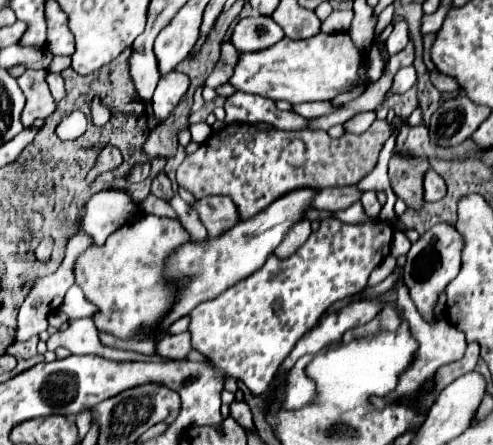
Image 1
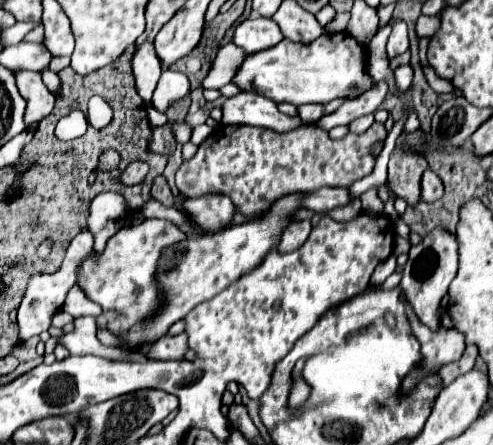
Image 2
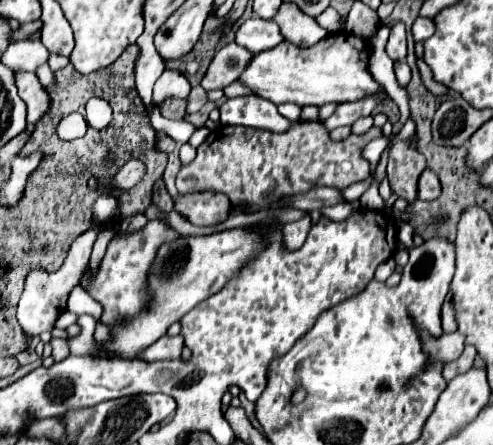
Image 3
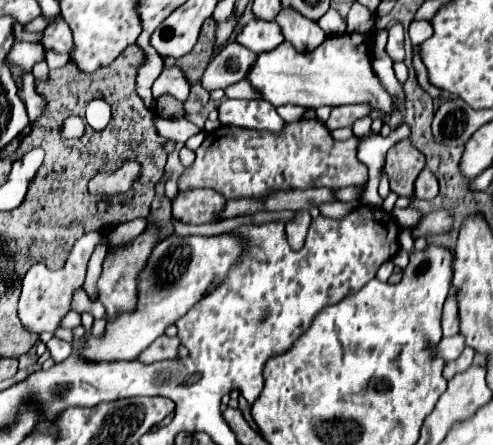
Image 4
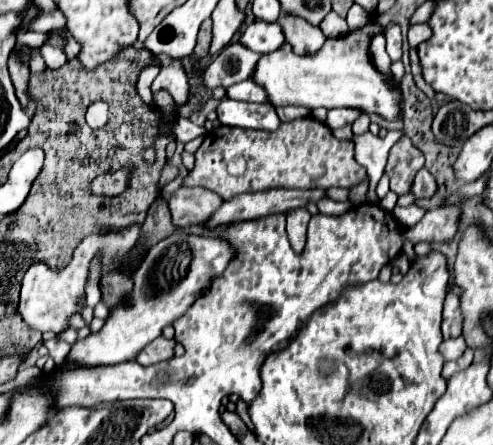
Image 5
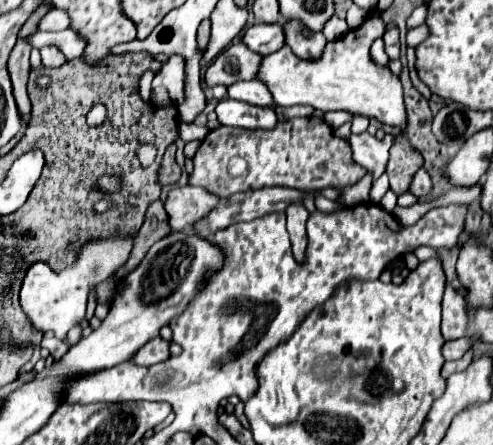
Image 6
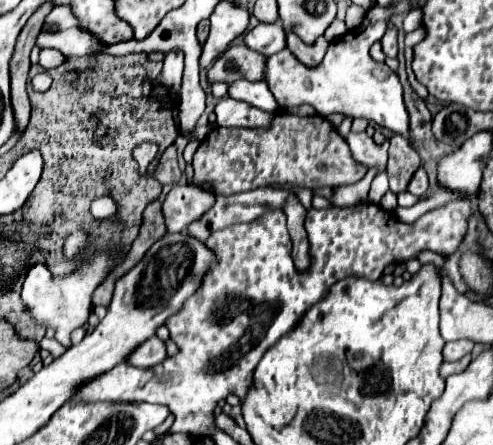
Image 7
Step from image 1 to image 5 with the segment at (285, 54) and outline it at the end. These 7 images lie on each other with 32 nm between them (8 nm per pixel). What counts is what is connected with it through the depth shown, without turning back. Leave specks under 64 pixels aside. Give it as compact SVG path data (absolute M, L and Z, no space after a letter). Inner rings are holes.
M372 18L364 28L352 30L344 36L326 40L322 50L312 56L298 56L286 42L276 52L264 54L252 76L254 82L262 84L274 106L308 106L308 108L356 108L364 114L378 114L384 120L400 120L402 94L400 84L390 84L388 78L376 70L370 60L370 42L382 32L382 26Z

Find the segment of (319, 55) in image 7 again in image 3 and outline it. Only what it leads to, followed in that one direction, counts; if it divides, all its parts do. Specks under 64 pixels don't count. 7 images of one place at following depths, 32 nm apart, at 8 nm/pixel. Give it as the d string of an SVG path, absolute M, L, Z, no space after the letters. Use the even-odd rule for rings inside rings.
M282 4L278 14L274 16L274 22L280 26L284 38L298 48L310 48L312 44L320 42L324 34L328 34L324 28L318 26L314 18L300 12L296 4Z

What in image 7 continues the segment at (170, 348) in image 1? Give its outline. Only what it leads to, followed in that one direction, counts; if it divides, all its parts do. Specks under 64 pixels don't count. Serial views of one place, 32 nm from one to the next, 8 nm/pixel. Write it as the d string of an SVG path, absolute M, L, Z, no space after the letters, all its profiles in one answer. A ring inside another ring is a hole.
M152 338L146 340L144 344L140 344L140 348L136 348L130 356L128 356L128 364L130 366L140 366L140 368L152 368L156 364L160 364L166 358L166 346L160 338Z

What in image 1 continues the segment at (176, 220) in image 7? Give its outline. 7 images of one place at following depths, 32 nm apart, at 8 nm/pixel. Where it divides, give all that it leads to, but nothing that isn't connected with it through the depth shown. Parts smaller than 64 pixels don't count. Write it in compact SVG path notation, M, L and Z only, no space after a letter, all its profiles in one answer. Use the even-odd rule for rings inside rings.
M206 196L190 204L210 236L220 236L238 222L236 206L228 196Z

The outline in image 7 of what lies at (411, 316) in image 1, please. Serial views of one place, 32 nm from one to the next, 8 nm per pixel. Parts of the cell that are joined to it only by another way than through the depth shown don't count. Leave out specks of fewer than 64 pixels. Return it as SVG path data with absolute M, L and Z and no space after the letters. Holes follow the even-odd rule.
M458 340L458 342L448 342L444 346L444 358L446 360L460 360L464 354L470 354L474 348L472 340Z

